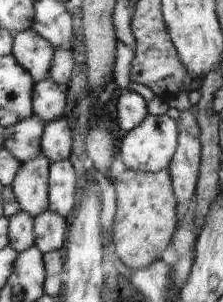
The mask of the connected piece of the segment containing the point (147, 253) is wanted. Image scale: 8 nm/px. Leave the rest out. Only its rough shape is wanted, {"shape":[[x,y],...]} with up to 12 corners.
{"shape":[[126,169],[112,243],[130,269],[160,260],[178,211],[166,169]]}

